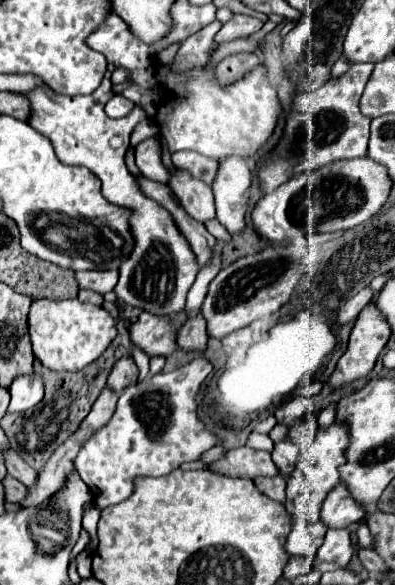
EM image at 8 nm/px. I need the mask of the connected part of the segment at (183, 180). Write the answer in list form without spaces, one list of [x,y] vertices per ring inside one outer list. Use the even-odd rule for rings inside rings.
[[[171,168],[169,170],[169,186],[173,188],[175,196],[179,198],[181,206],[187,210],[187,214],[199,222],[205,222],[215,216],[213,206],[213,192],[211,186],[203,180],[191,176],[183,168]]]

